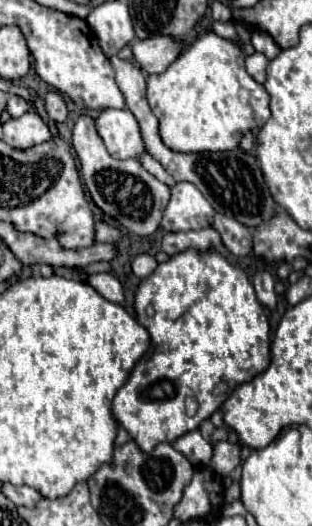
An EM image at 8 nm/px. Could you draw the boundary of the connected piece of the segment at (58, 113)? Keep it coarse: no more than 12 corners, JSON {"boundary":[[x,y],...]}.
{"boundary":[[58,93],[44,99],[48,117],[56,123],[68,119],[68,109]]}

